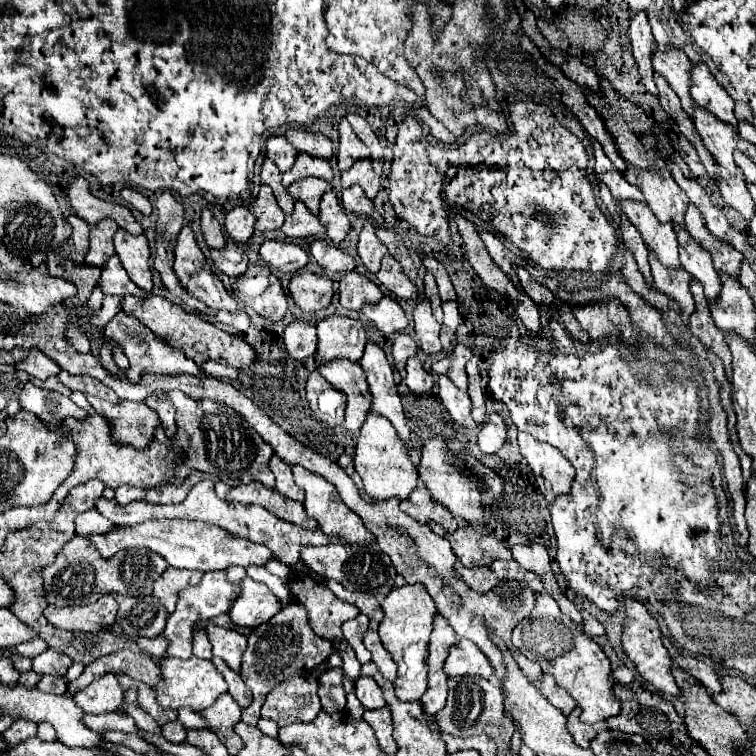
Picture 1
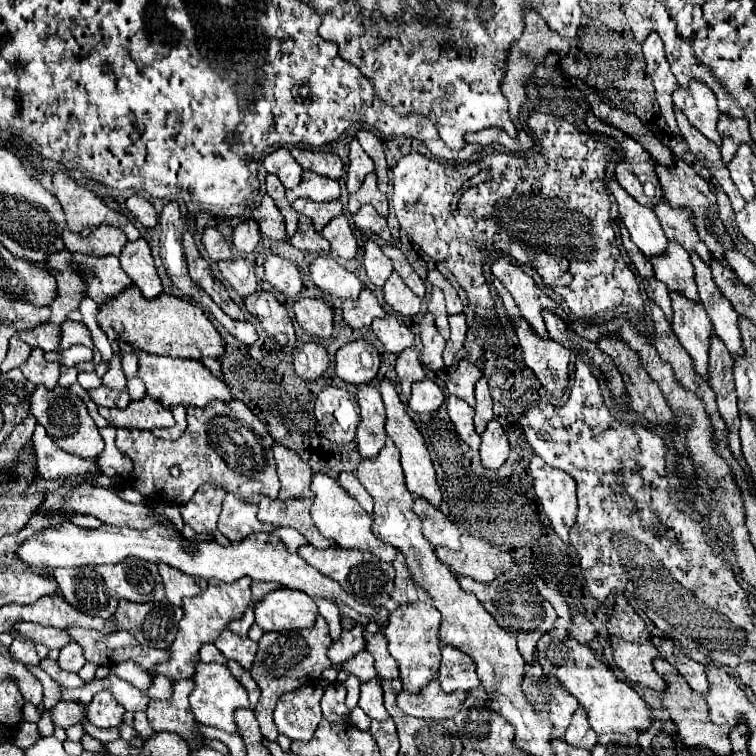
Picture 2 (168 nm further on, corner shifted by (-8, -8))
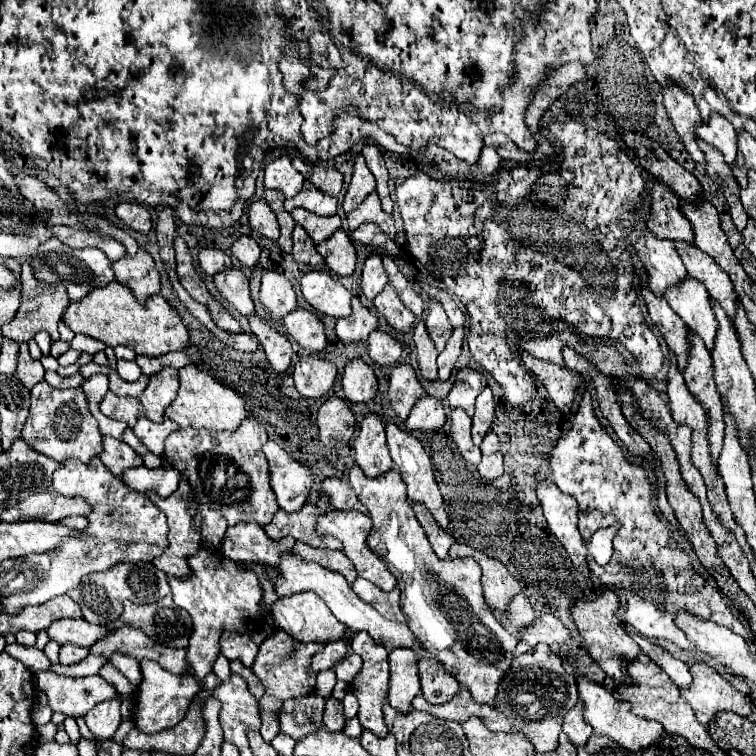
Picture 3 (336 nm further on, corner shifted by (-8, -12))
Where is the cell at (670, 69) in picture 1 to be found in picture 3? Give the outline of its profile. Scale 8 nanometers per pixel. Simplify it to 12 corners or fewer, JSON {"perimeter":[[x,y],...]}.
{"perimeter":[[712,112],[696,134],[718,148],[730,166],[736,158],[736,130]]}

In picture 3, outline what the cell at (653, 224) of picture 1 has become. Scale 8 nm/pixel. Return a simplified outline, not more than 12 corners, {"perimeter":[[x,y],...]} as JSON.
{"perimeter":[[686,276],[664,298],[712,350],[718,324],[708,290]]}

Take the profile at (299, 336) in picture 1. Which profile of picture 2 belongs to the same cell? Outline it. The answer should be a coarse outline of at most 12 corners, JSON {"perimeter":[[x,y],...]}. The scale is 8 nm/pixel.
{"perimeter":[[316,342],[294,350],[294,372],[314,382],[328,368],[328,354]]}

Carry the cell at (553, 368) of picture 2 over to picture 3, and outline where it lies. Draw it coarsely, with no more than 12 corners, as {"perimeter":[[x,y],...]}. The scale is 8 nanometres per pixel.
{"perimeter":[[520,350],[560,412],[574,404],[580,374]]}

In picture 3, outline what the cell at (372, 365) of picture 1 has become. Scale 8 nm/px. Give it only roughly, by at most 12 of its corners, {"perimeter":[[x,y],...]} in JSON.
{"perimeter":[[386,422],[388,450],[408,486],[446,528],[442,494],[422,442]]}

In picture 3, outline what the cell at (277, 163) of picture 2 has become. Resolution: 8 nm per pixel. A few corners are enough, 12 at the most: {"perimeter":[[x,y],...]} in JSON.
{"perimeter":[[290,156],[266,164],[266,188],[278,188],[286,198],[300,192],[304,176]]}

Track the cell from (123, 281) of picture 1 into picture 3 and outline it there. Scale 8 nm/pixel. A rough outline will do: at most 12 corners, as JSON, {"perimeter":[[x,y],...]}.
{"perimeter":[[50,238],[32,258],[36,278],[64,282],[70,300],[116,282],[96,248]]}

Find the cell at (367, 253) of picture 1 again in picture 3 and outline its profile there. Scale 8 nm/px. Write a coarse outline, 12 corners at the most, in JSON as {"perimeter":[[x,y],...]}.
{"perimeter":[[372,252],[362,268],[362,292],[368,300],[388,282],[382,256]]}

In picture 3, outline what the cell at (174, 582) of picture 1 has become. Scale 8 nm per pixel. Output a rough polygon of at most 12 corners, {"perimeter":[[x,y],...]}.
{"perimeter":[[186,480],[160,498],[168,548],[152,564],[172,576],[192,576],[188,556],[200,550],[200,518]]}

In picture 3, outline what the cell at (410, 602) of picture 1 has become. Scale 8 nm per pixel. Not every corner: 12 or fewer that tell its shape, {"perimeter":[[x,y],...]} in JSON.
{"perimeter":[[392,650],[388,700],[410,712],[420,692],[418,656]]}

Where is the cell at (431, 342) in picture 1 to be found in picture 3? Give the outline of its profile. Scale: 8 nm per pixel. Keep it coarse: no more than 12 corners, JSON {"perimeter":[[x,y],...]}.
{"perimeter":[[422,320],[412,330],[422,378],[436,380],[438,350]]}

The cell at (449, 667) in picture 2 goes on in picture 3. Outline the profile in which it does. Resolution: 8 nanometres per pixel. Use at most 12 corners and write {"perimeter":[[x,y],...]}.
{"perimeter":[[420,660],[422,694],[430,704],[446,704],[460,682],[444,664]]}

